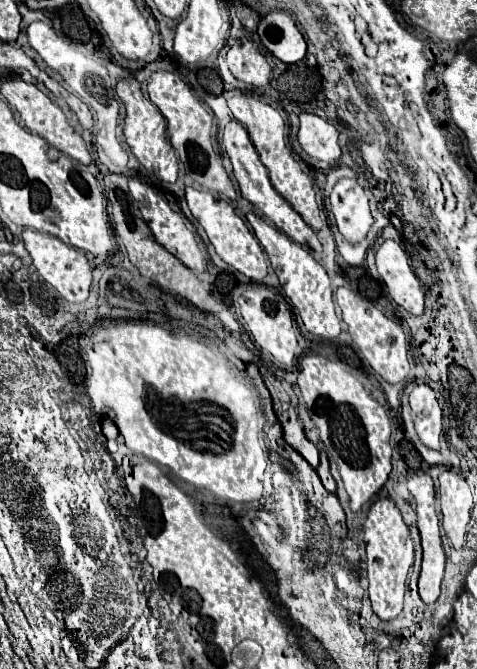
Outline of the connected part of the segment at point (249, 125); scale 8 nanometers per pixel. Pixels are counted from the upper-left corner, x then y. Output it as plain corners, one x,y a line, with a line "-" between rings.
236,94
236,96
228,98
228,108
232,110
232,116
240,124
246,124
246,130
250,134
250,140
252,140
254,148
256,148
262,164
268,168
272,186
290,202
290,206
304,218
304,222
318,232
322,228
322,214
320,214
320,208
318,208
318,202
316,202
314,182
300,168
300,164
292,156
292,150
288,148
286,134
284,134
286,124
282,120
282,116
270,104
264,104
264,102
256,100
254,96
248,96
248,94

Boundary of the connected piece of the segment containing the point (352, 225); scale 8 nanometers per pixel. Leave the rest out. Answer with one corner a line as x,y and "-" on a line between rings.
342,178
330,192
330,206
340,234
350,244
366,238
370,226
374,224
374,218
364,188
356,180

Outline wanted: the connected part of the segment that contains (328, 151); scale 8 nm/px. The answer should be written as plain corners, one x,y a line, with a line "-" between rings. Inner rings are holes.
306,112
300,114
298,142
312,158
324,160
328,164
336,164
340,160
338,130
326,118

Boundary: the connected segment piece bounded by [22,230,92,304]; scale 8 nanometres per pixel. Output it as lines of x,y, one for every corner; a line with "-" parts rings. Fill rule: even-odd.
24,230
22,238
24,238
26,250
32,256
32,262
36,266
38,274
48,284
52,284
62,294
62,298
66,298
68,302
74,302
74,304
84,302
88,298
92,272
90,272
88,258
82,250
76,250
76,248
64,244
62,240
58,240
56,236
50,236
50,234
44,234
44,232
38,232
38,230

